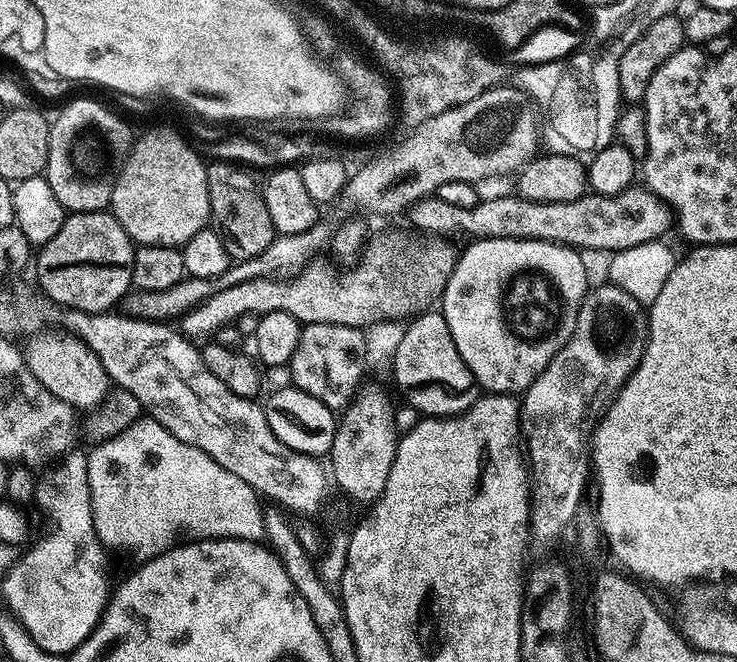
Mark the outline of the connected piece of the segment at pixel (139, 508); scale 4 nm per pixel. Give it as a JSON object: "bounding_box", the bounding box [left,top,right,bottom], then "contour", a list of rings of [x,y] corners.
{"bounding_box":[88,418,264,562],"contour":[[[151,418],[136,420],[122,434],[95,445],[88,452],[88,485],[92,525],[101,544],[108,550],[130,548],[140,562],[168,551],[181,539],[180,532],[186,532],[190,538],[259,541],[264,530],[262,500],[255,489],[223,469],[210,454],[174,438],[170,430]]]}

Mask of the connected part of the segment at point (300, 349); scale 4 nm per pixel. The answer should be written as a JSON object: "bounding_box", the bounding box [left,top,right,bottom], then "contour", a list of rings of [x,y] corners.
{"bounding_box":[290,324,368,410],"contour":[[[305,324],[301,327],[298,346],[290,361],[292,368],[291,383],[313,398],[318,398],[333,410],[348,407],[360,379],[364,376],[364,363],[368,360],[368,344],[364,341],[365,333],[358,328],[341,324]]]}

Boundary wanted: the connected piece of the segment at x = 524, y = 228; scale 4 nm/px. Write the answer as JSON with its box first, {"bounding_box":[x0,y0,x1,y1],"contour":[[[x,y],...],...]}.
{"bounding_box":[406,186,674,254],"contour":[[[633,186],[622,190],[618,194],[613,196],[597,196],[595,194],[589,194],[578,198],[574,202],[530,202],[529,200],[524,200],[518,194],[512,194],[512,196],[496,196],[493,200],[488,200],[488,198],[481,199],[479,204],[475,204],[473,208],[459,208],[454,206],[451,202],[442,202],[442,198],[437,196],[423,196],[422,199],[416,200],[413,204],[406,209],[406,217],[413,229],[416,229],[419,233],[426,233],[433,236],[444,236],[447,234],[452,234],[448,232],[456,232],[461,228],[462,231],[466,232],[470,238],[487,238],[490,240],[551,240],[553,244],[567,244],[570,248],[575,248],[577,250],[585,250],[584,248],[593,248],[596,252],[606,252],[606,254],[613,254],[616,252],[624,251],[630,247],[642,246],[643,243],[650,243],[652,241],[659,241],[664,238],[668,232],[668,227],[673,227],[674,224],[674,212],[672,208],[668,206],[664,201],[660,200],[659,197],[655,195],[647,186]]]}

